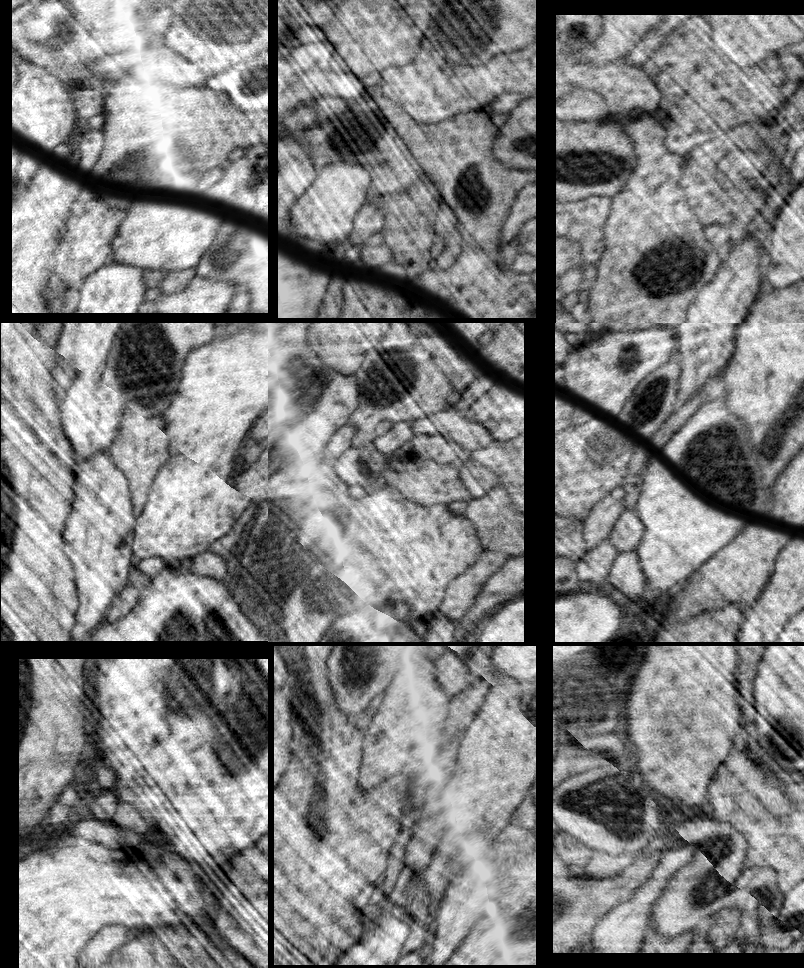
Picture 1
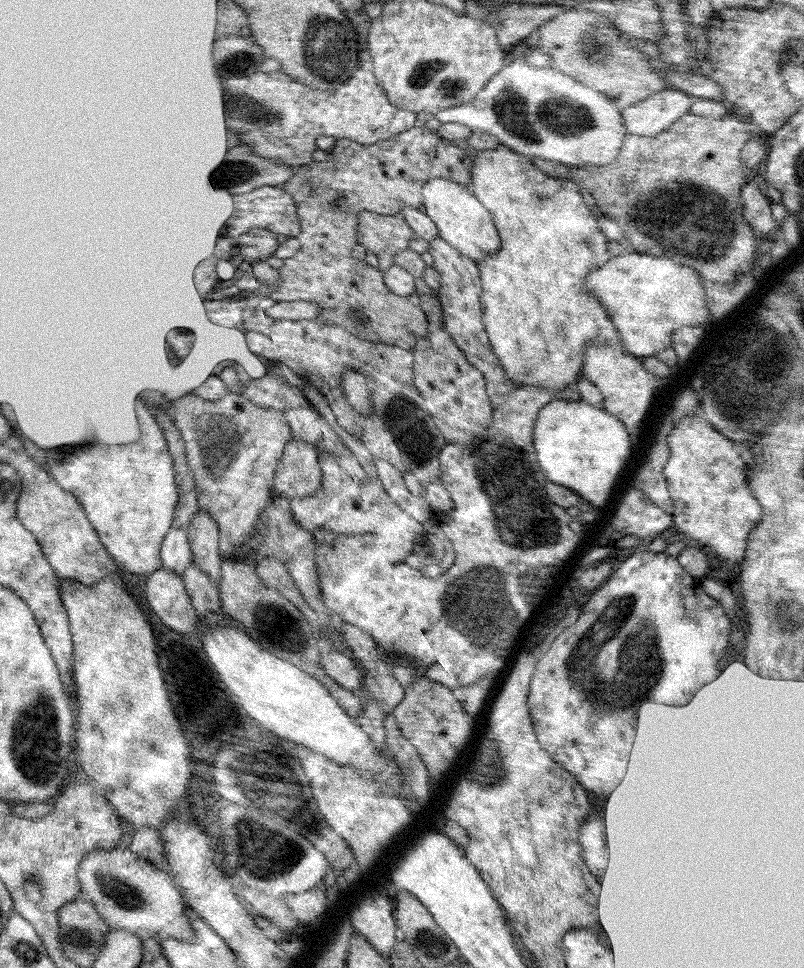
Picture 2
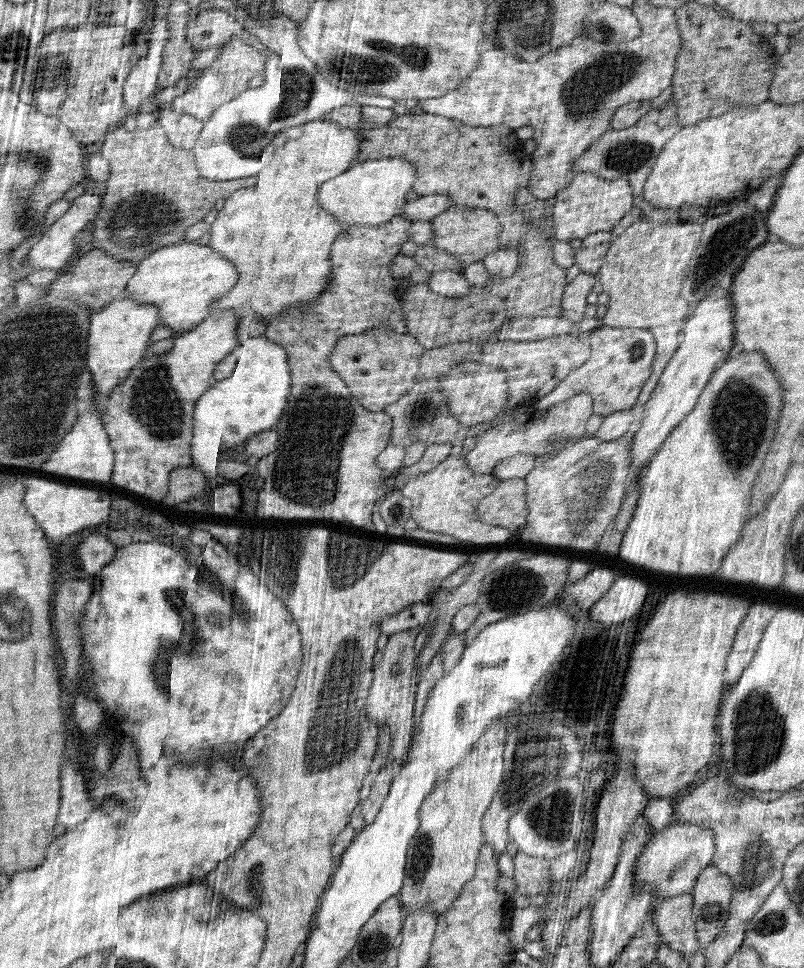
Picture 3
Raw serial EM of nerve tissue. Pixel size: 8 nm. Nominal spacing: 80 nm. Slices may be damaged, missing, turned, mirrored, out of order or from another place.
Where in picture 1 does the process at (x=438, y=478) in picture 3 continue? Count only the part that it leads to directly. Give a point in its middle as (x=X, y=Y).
(x=417, y=478)

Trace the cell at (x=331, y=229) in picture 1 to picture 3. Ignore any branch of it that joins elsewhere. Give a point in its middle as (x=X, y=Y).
(x=371, y=194)

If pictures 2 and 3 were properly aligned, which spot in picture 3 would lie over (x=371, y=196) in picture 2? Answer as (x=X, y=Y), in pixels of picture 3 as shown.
(x=473, y=193)

